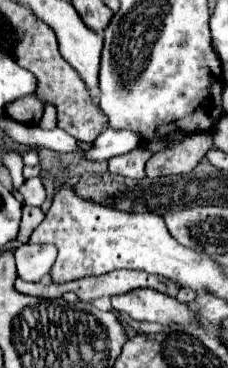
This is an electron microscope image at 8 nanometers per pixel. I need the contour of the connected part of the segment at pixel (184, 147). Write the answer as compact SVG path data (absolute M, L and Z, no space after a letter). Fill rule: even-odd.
M212 134L186 136L184 142L154 154L146 162L146 176L158 178L168 174L186 174L202 160L202 156L206 156L210 148L212 148Z

